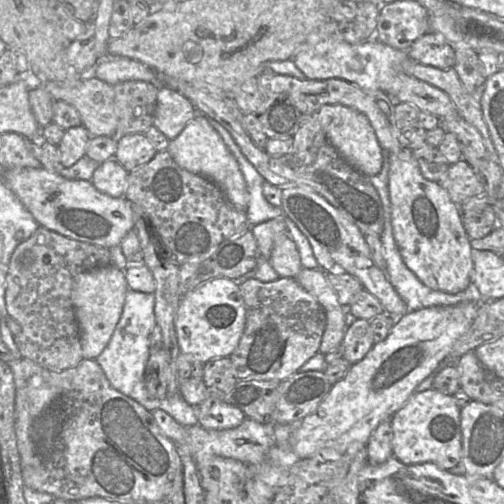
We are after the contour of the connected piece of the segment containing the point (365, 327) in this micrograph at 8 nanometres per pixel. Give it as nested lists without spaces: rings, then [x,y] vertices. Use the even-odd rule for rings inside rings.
[[[357,319],[347,328],[341,343],[343,359],[353,365],[362,360],[373,346],[369,321]]]

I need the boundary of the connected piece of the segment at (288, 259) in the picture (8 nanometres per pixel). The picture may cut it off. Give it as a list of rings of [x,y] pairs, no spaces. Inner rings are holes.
[[[288,231],[287,234],[275,239],[269,264],[280,278],[295,279],[300,272],[302,268],[300,254]]]

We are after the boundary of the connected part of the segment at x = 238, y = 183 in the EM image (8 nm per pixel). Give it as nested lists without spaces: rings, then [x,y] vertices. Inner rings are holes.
[[[197,113],[183,131],[170,140],[167,150],[181,168],[212,180],[238,209],[246,211],[249,193],[239,165],[228,150],[218,132],[211,126],[208,117]]]

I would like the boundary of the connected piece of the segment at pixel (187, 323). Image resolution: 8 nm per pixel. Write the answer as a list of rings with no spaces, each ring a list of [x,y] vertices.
[[[215,278],[181,297],[175,317],[180,353],[188,362],[206,362],[229,357],[243,334],[246,310],[239,285],[227,278]]]

